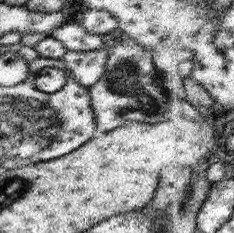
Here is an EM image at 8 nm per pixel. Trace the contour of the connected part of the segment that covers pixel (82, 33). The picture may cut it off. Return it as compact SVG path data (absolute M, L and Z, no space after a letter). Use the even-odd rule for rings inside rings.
M67 20L60 27L54 28L50 35L70 51L96 51L106 41L105 36L90 33L83 25Z

